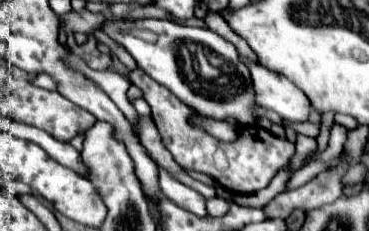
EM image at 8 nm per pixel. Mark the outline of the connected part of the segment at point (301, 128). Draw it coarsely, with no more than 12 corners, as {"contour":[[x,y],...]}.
{"contour":[[283,120],[297,133],[314,138],[318,137],[319,126],[311,122],[290,122]]}

